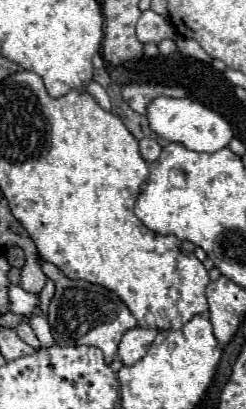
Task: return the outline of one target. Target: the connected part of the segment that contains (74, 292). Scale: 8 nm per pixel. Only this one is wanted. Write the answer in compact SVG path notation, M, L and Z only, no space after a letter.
M38 259L42 273L54 281L56 295L52 297L48 309L48 323L52 329L52 337L58 345L92 345L104 353L104 361L110 365L116 359L118 343L128 329L136 327L136 319L130 309L120 301L120 297L100 285L92 285L88 281L68 279L56 265Z

